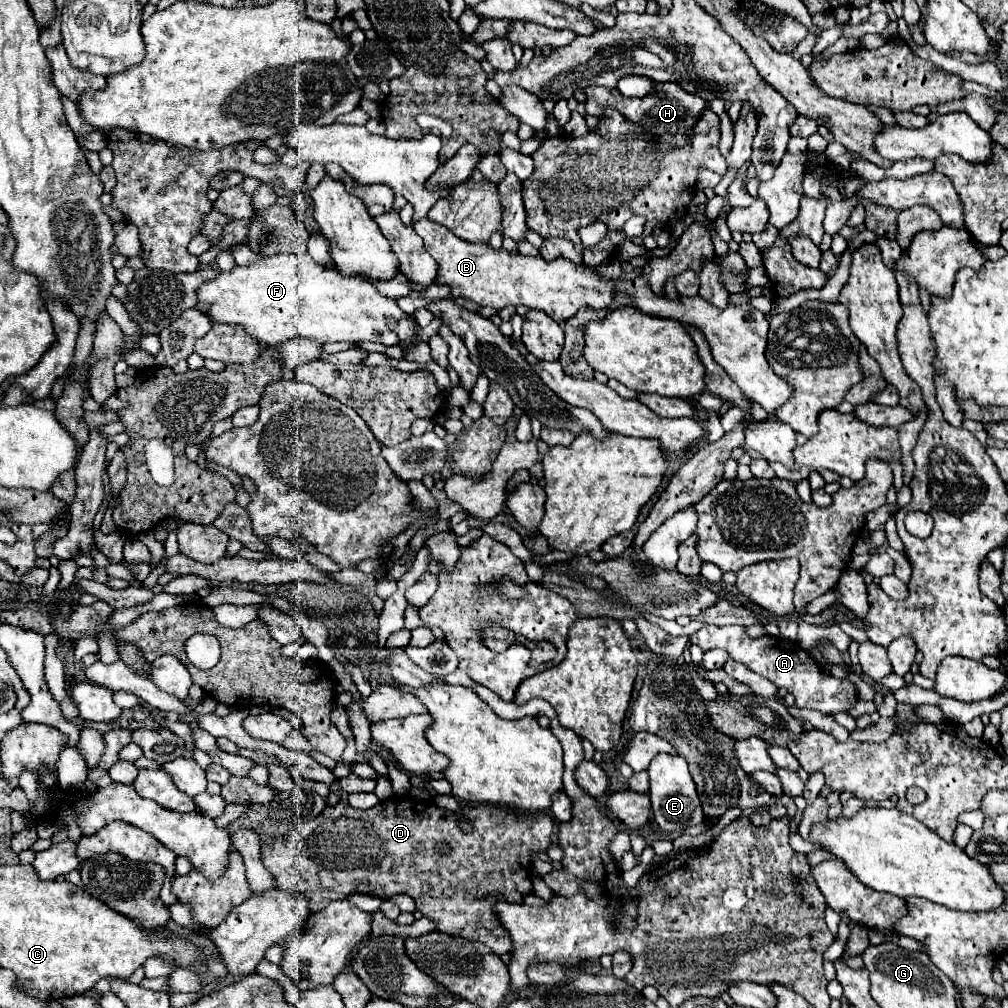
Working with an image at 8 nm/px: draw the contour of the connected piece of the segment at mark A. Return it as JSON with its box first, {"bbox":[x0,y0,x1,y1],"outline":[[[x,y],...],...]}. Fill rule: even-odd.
{"bbox":[689,626,857,714],"outline":[[[703,626],[699,632],[695,632],[689,638],[691,644],[699,648],[723,648],[729,652],[731,658],[743,662],[749,670],[757,672],[759,676],[769,678],[777,688],[785,688],[795,696],[797,708],[811,708],[819,710],[823,714],[837,714],[847,712],[857,704],[857,690],[849,680],[837,680],[829,674],[825,674],[811,654],[807,654],[803,648],[799,648],[797,642],[787,642],[779,636],[761,636],[761,638],[749,638],[745,634],[743,626]]]}

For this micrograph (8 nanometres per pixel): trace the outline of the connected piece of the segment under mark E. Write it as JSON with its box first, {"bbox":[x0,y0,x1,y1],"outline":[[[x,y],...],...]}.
{"bbox":[647,754,705,832],"outline":[[[657,754],[647,772],[651,778],[651,818],[661,830],[679,832],[689,826],[697,826],[705,820],[705,816],[699,816],[699,798],[695,794],[695,782],[689,776],[685,758]]]}

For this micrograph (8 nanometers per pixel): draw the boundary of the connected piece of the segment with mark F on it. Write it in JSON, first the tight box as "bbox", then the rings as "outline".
{"bbox":[199,254,413,348],"outline":[[[275,254],[265,256],[261,262],[247,268],[235,266],[233,272],[221,272],[215,280],[203,284],[199,288],[199,300],[209,304],[207,314],[211,314],[217,322],[245,326],[251,336],[269,344],[271,348],[277,348],[281,342],[293,338],[317,340],[319,344],[369,340],[383,346],[397,346],[399,336],[395,334],[393,324],[397,324],[401,318],[413,320],[413,316],[405,314],[391,298],[381,296],[369,278],[361,278],[359,274],[337,274],[337,268],[321,266],[309,254]]]}

